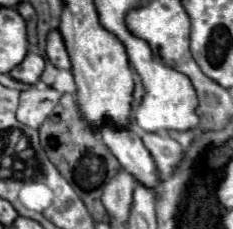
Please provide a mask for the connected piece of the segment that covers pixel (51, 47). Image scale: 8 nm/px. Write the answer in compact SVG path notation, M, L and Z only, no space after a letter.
M51 30L47 34L47 44L45 44L45 52L47 52L47 58L51 60L53 66L57 68L71 68L71 62L69 62L69 56L67 56L67 50L65 50L65 42L61 38L61 34L57 30Z

